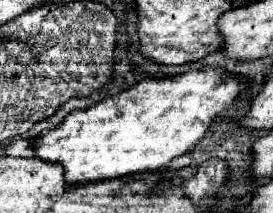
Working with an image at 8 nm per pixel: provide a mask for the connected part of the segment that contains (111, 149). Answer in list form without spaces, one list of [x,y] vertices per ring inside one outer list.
[[[209,67],[175,77],[143,79],[97,105],[71,111],[61,125],[33,139],[33,151],[43,161],[63,165],[67,185],[155,171],[191,151],[205,137],[211,121],[229,109],[247,87],[249,83],[219,75]]]

